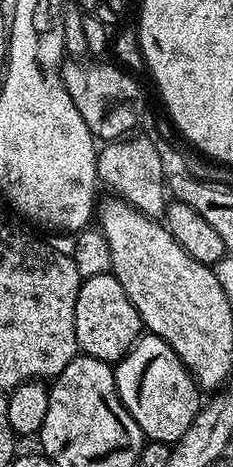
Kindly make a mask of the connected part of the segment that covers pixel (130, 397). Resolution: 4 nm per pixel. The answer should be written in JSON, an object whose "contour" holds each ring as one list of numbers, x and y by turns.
{"contour":[[141,334,132,349,115,365,114,371,120,401,149,441,169,446,175,444,200,413,202,392,196,379,188,373,178,354,174,354,172,347,162,338]]}

